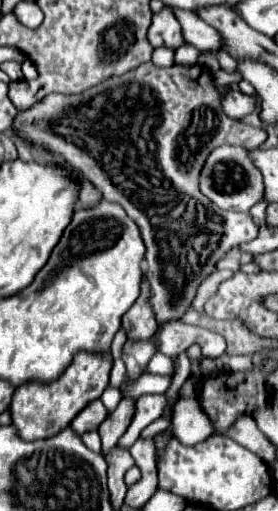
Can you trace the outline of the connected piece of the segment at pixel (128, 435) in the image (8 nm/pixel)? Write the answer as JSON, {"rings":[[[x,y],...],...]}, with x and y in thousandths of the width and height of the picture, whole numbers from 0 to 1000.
{"rings":[[[601,771],[507,775],[507,779],[493,783],[493,806],[486,806],[486,814],[478,814],[478,826],[471,826],[471,834],[457,838],[457,845],[428,857],[428,865],[442,865],[442,873],[471,877],[478,865],[500,857],[507,841],[514,841],[522,834],[536,834],[550,822],[565,822],[565,818],[594,806],[594,798],[601,798],[608,791],[615,791],[615,783],[601,779]]]}

